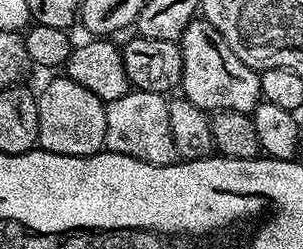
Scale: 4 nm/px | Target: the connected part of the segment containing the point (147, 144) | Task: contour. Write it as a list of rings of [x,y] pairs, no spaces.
[[[133,89],[106,104],[105,118],[105,149],[108,152],[127,155],[131,159],[139,159],[152,165],[178,164],[175,139],[171,139],[169,101],[162,94]]]

